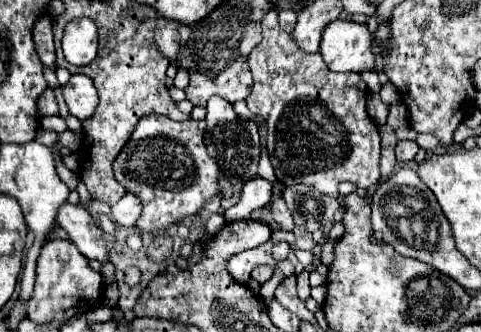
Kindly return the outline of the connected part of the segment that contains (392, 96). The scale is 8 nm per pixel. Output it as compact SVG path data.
M386 82L386 84L382 86L380 98L382 98L382 102L392 104L392 102L398 102L398 100L400 100L400 94L398 94L398 90L396 90L396 86L394 86L392 82Z

